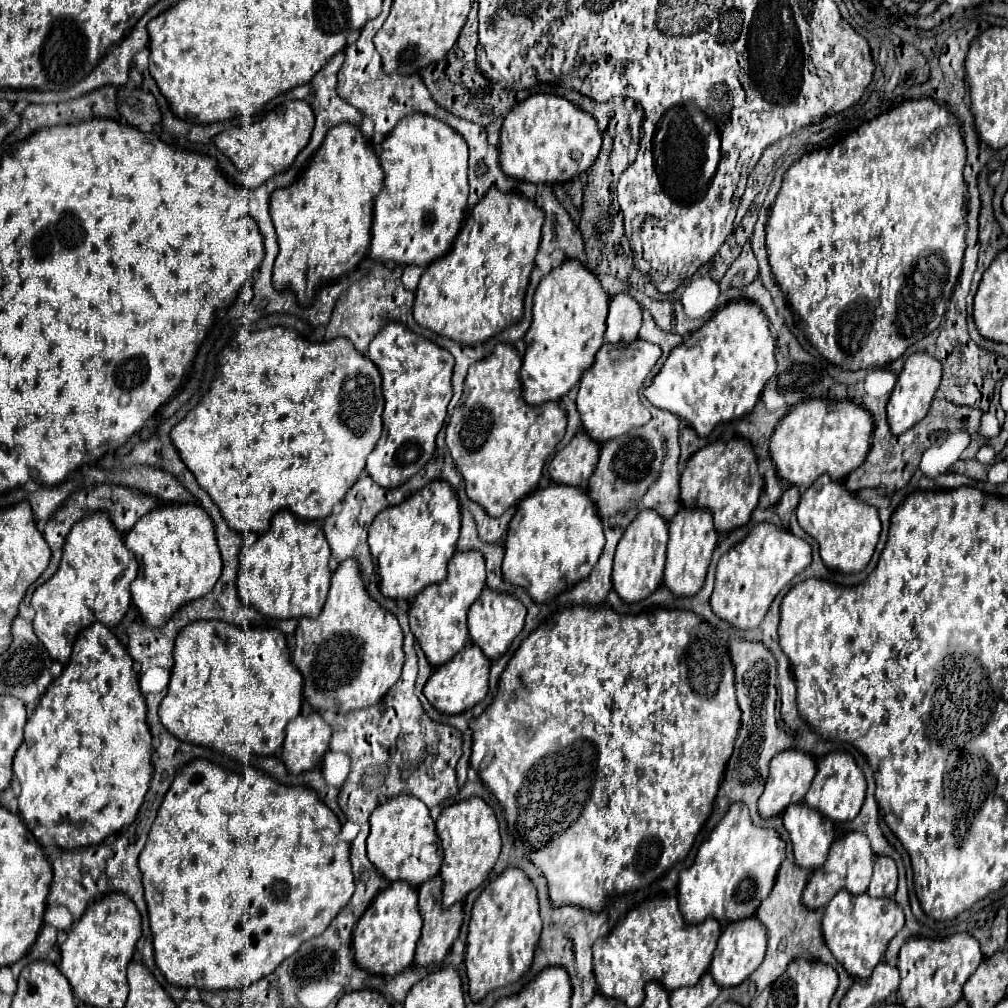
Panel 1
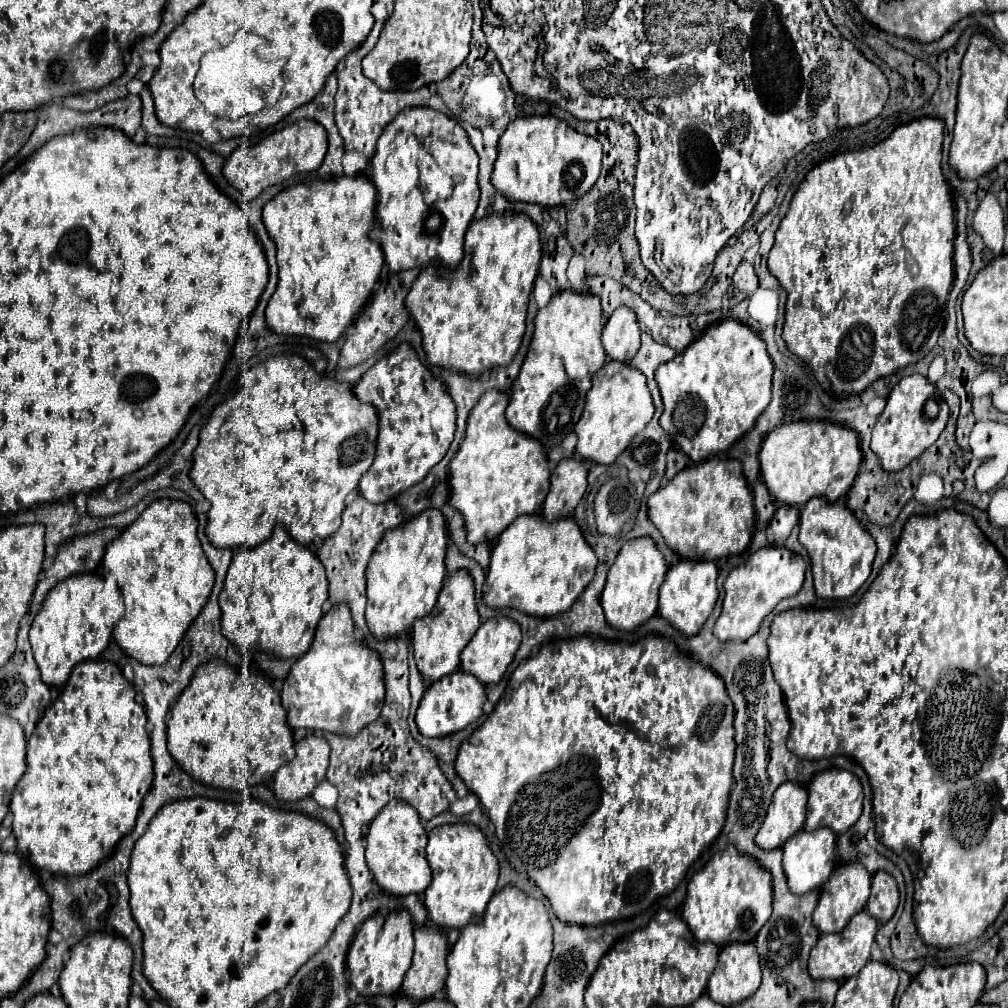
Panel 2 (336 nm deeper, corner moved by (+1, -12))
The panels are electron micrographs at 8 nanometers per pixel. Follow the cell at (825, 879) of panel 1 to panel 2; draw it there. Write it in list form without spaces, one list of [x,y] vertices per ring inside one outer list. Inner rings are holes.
[[[844,864],[836,868],[830,880],[822,886],[820,902],[814,910],[814,926],[820,932],[840,932],[854,914],[864,910],[870,896],[870,882],[872,876],[866,872],[866,868],[862,868],[862,864]]]

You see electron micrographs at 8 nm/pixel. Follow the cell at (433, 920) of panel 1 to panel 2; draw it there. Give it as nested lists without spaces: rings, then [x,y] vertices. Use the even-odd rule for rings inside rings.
[[[430,926],[416,928],[414,940],[414,958],[402,982],[402,992],[414,1002],[422,1002],[444,988],[448,940],[438,928]]]

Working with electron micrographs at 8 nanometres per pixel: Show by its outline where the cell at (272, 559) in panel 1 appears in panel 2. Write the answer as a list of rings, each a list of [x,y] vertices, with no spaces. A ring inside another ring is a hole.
[[[276,528],[268,540],[254,548],[242,548],[234,554],[224,588],[220,592],[220,610],[222,610],[222,634],[238,646],[239,652],[245,654],[258,646],[262,652],[278,658],[298,658],[302,656],[312,640],[322,618],[322,606],[328,598],[328,580],[322,568],[322,562],[312,550],[294,542],[284,528]]]

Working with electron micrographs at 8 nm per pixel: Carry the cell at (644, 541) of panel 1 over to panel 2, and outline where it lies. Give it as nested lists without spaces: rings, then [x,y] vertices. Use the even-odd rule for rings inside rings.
[[[634,538],[628,540],[616,556],[616,562],[608,570],[608,580],[602,592],[602,608],[606,622],[618,630],[636,630],[658,610],[658,590],[666,576],[666,562],[652,538]]]

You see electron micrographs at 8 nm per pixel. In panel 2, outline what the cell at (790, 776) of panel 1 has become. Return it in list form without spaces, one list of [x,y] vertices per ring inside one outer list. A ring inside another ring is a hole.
[[[796,782],[782,784],[782,788],[774,792],[764,824],[756,834],[756,844],[766,852],[782,848],[790,836],[802,830],[806,820],[806,802],[808,792],[802,784]]]

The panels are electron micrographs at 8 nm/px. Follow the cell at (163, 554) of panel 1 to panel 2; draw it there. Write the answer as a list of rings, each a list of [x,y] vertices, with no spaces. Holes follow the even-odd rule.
[[[162,498],[162,500],[156,500],[154,504],[150,504],[144,512],[142,512],[142,516],[138,516],[138,520],[134,520],[134,524],[130,524],[116,540],[112,540],[108,546],[106,546],[106,552],[104,552],[104,558],[100,562],[100,566],[96,568],[96,572],[87,572],[82,574],[100,574],[102,578],[104,578],[104,582],[106,582],[106,588],[104,588],[104,592],[112,592],[112,588],[114,590],[118,590],[118,592],[122,592],[122,596],[124,596],[124,604],[126,604],[126,612],[124,612],[124,616],[120,618],[120,622],[116,624],[116,628],[114,628],[114,640],[118,642],[118,646],[128,654],[128,656],[132,656],[134,660],[138,660],[138,662],[142,662],[142,664],[150,664],[150,666],[160,666],[160,664],[164,664],[168,658],[170,658],[170,654],[176,650],[176,646],[180,644],[180,640],[182,640],[182,636],[186,634],[186,630],[188,630],[188,626],[196,620],[196,616],[202,612],[202,608],[206,606],[206,600],[208,600],[208,596],[210,596],[210,592],[212,592],[212,586],[214,586],[214,570],[212,570],[212,566],[210,566],[210,562],[206,560],[206,556],[204,556],[204,552],[202,552],[202,546],[200,546],[200,540],[198,540],[198,536],[196,536],[196,528],[198,528],[198,522],[196,522],[196,516],[194,516],[194,510],[192,510],[192,506],[188,504],[188,502],[182,502],[182,500],[172,500],[172,498]]]

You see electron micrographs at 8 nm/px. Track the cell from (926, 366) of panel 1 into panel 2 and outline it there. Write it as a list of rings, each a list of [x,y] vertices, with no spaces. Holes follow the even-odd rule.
[[[922,374],[906,376],[892,388],[886,408],[874,426],[872,452],[880,456],[880,464],[886,472],[898,472],[938,440],[940,432],[946,428],[948,416],[950,408],[934,384]]]

